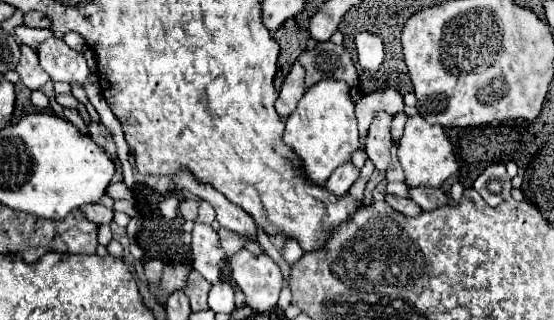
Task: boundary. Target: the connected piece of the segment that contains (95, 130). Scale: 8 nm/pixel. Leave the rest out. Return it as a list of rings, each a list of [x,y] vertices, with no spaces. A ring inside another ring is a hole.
[[[101,124],[89,126],[89,136],[95,140],[95,144],[97,144],[97,146],[101,146],[101,148],[105,148],[105,150],[107,150],[107,154],[109,154],[109,157],[115,163],[117,173],[119,173],[121,169],[121,163],[118,159],[116,159],[116,146],[113,144],[113,140],[111,140],[111,136],[109,136],[107,128],[105,128],[105,126],[101,126]]]

